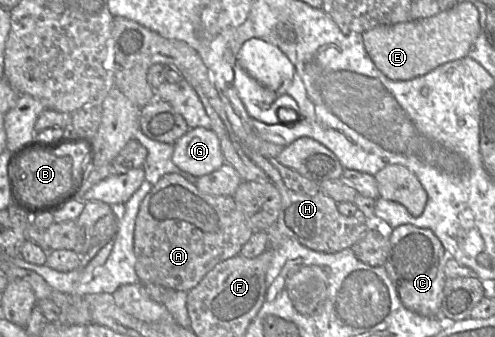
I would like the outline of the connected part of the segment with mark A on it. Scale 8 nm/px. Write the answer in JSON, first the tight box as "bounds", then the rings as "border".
{"bounds":[136,173,252,293],"border":[[[177,173],[165,174],[144,197],[136,218],[136,274],[143,284],[188,293],[218,263],[239,254],[252,233],[233,196],[210,195]]]}

